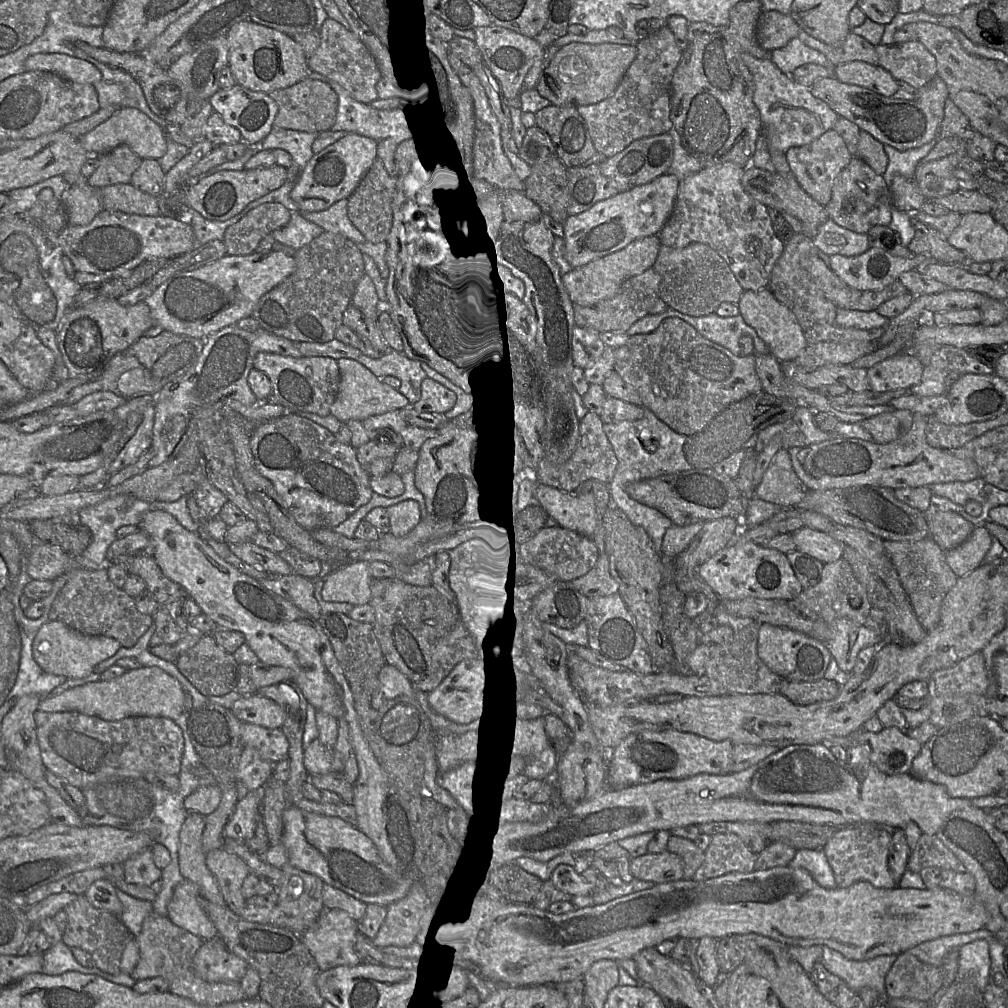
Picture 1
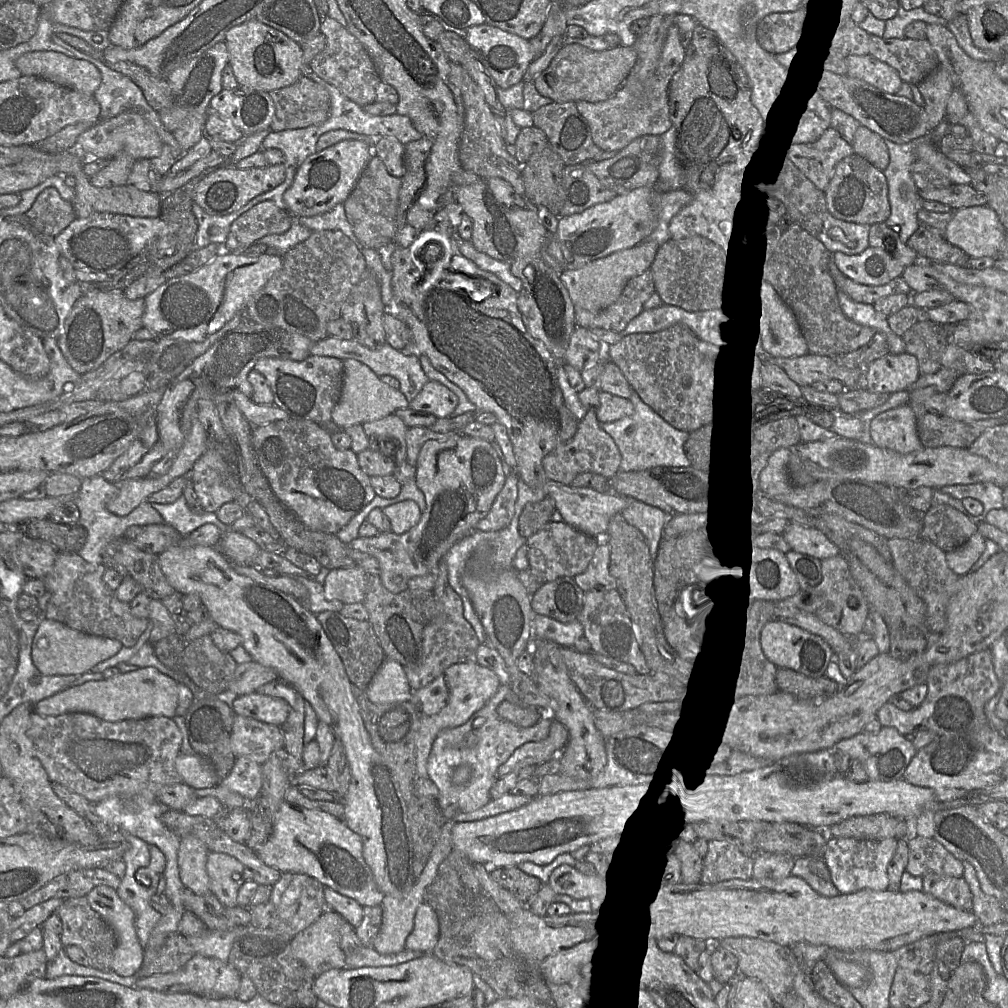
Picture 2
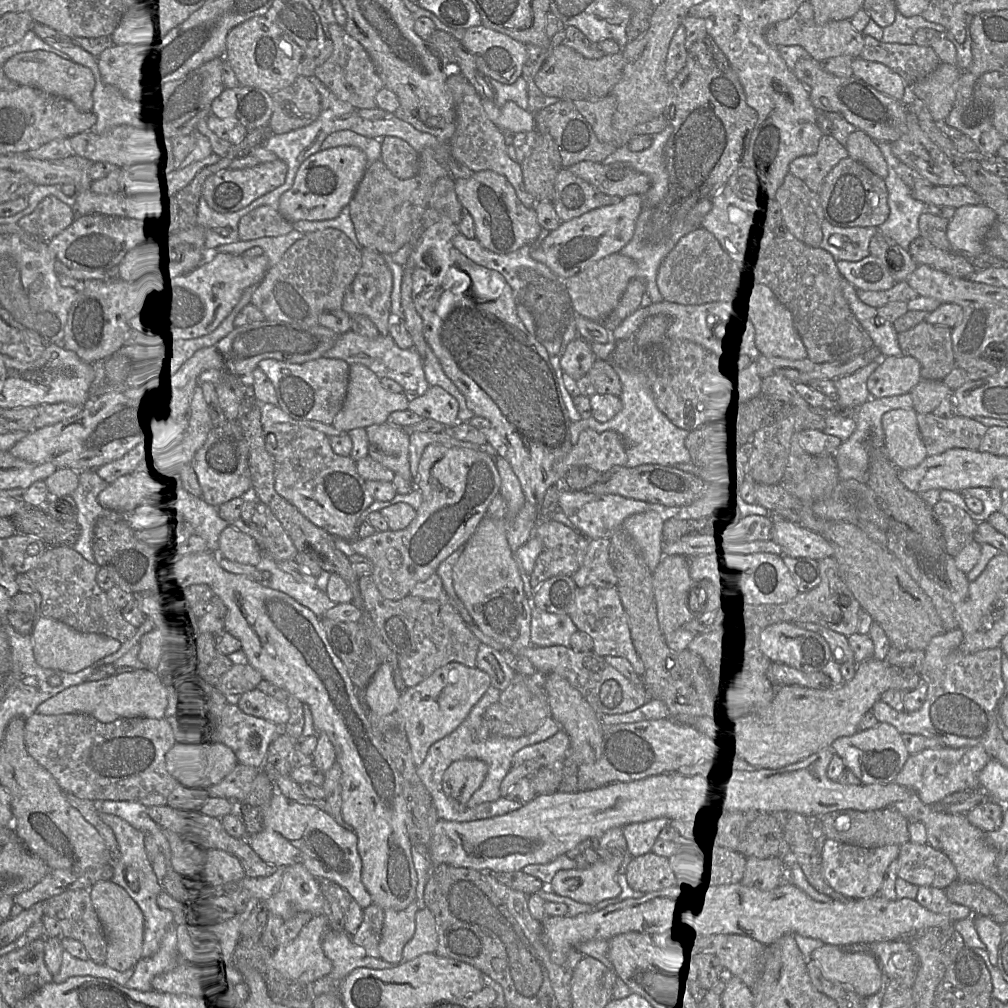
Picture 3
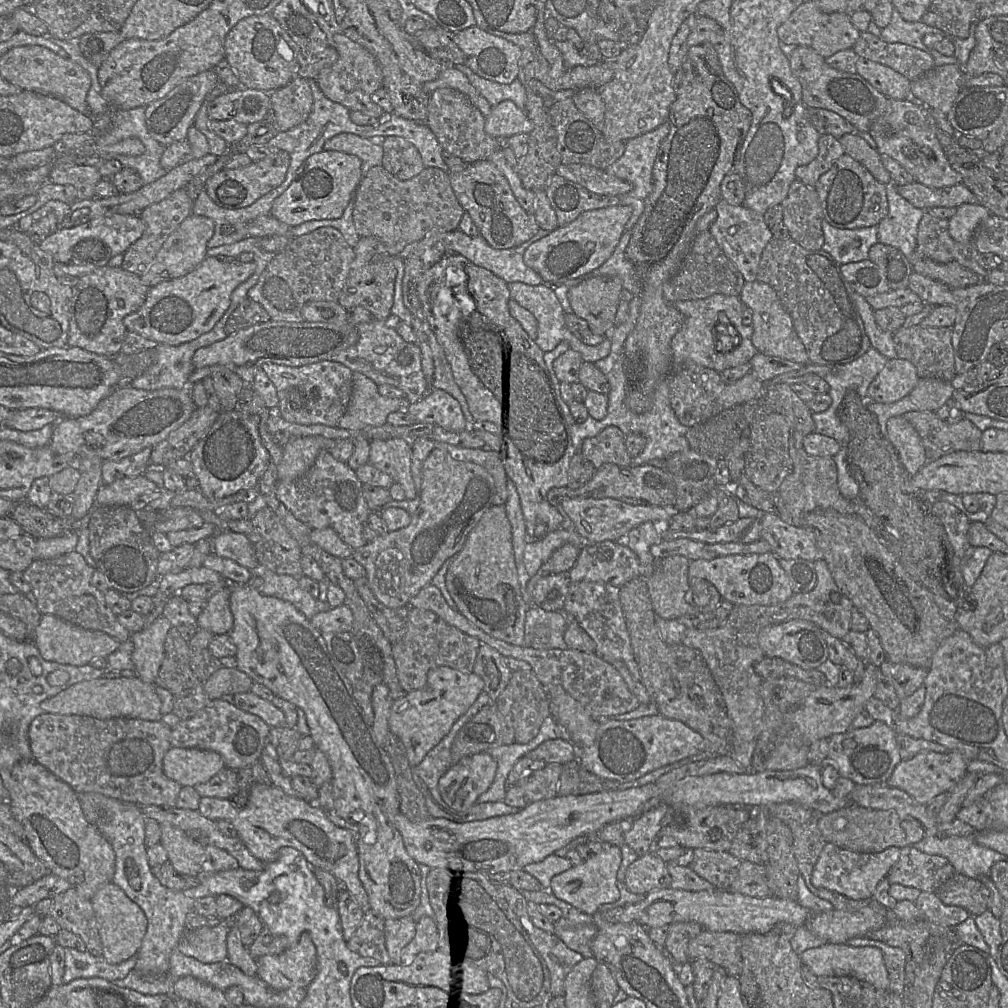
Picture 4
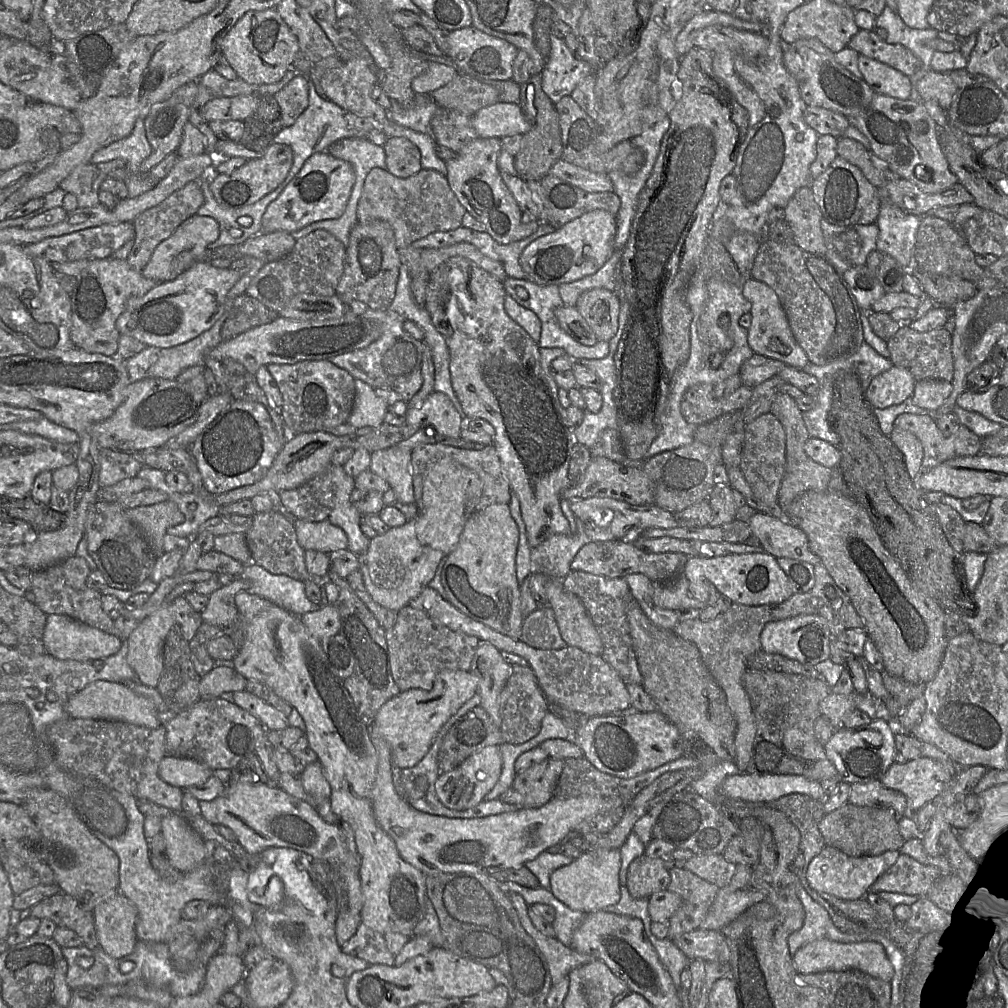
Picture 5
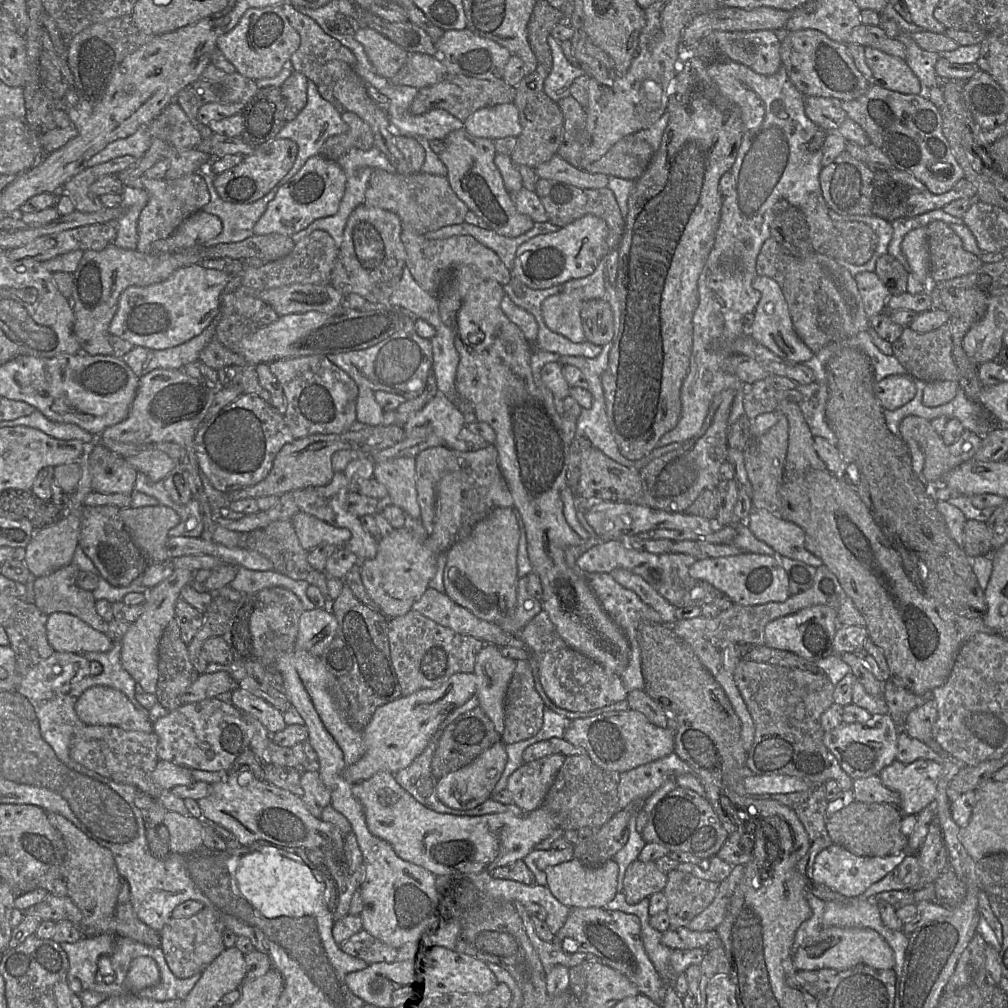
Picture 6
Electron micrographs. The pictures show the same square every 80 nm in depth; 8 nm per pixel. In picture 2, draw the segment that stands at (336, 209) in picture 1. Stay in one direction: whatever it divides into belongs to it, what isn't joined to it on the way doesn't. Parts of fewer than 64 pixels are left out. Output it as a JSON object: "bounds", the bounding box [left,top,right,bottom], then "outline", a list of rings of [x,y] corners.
{"bounds":[297,203,363,250],"outline":[[[344,203],[337,204],[328,212],[316,216],[299,217],[297,220],[300,224],[309,228],[313,232],[323,230],[340,230],[348,236],[360,250],[363,248],[362,243],[355,235],[353,228],[346,217]]]}

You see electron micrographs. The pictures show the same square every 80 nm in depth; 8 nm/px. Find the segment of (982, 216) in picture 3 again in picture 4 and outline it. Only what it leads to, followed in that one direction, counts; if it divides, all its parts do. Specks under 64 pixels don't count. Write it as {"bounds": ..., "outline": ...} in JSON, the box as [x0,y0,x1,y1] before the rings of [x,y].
{"bounds":[949,203,990,243],"outline":[[[964,203],[958,206],[955,215],[949,219],[950,236],[959,243],[972,243],[977,226],[990,214],[982,204]]]}

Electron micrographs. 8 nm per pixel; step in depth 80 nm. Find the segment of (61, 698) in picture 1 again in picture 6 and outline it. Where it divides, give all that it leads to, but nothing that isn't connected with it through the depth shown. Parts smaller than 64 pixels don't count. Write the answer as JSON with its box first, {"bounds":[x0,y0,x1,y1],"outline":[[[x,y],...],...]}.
{"bounds":[75,686,153,732],"outline":[[[93,686],[85,690],[75,703],[75,712],[85,725],[108,725],[128,731],[153,732],[153,722],[137,710],[125,694],[111,687]]]}

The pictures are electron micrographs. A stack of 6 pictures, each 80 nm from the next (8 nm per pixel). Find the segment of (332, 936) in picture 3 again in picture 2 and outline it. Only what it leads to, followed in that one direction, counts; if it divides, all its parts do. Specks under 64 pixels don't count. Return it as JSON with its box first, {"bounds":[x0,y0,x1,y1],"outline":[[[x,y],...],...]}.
{"bounds":[345,946,423,968],"outline":[[[360,946],[351,952],[346,952],[345,968],[381,967],[398,965],[423,954],[413,950],[404,949],[396,954],[379,954],[372,946]]]}

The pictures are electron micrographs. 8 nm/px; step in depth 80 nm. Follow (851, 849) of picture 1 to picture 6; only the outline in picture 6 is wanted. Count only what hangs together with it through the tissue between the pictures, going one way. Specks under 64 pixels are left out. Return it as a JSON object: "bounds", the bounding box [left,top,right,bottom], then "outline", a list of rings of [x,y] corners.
{"bounds":[812,844,908,898],"outline":[[[832,844],[817,854],[812,868],[812,881],[847,898],[856,898],[894,870],[908,853],[905,851],[886,857],[861,857],[850,853],[840,845]]]}

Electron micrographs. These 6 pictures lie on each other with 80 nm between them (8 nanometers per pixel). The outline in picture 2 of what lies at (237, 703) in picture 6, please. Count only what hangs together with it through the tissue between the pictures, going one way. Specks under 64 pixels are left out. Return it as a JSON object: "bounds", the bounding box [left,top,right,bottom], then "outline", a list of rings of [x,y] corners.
{"bounds":[231,691,289,726],"outline":[[[258,691],[237,696],[231,707],[237,715],[277,726],[281,726],[289,716],[289,705],[285,700]]]}

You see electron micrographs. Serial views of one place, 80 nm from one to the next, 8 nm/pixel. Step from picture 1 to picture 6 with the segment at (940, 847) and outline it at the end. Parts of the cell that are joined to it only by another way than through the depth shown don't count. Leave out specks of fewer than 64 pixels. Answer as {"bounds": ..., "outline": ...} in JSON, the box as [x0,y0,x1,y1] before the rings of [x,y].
{"bounds":[856,853,919,898],"outline":[[[908,853],[894,870],[880,881],[872,884],[861,896],[856,898],[874,898],[876,894],[887,891],[915,891],[919,881],[919,861],[916,854]]]}

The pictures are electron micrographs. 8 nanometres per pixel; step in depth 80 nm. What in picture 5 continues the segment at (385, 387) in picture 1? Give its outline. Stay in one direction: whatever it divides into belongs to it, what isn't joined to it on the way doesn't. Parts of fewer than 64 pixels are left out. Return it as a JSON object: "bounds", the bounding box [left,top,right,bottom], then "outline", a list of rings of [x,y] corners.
{"bounds":[347,379,387,429],"outline":[[[355,379],[356,396],[354,406],[347,423],[357,429],[366,426],[379,426],[384,422],[387,403],[375,393],[375,389],[366,382]]]}

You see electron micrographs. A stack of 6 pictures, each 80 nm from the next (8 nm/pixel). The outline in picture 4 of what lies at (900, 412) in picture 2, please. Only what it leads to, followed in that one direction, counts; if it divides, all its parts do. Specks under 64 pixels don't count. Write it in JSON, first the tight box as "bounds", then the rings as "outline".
{"bounds":[886,416,925,475],"outline":[[[894,416],[887,420],[886,432],[907,473],[915,475],[925,465],[925,449],[914,427],[902,416]]]}

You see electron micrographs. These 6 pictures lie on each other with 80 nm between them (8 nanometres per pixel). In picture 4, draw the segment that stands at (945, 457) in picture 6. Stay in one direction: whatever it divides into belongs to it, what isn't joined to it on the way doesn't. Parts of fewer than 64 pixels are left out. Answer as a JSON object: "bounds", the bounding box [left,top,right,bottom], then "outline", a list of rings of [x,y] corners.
{"bounds":[902,411,982,464],"outline":[[[910,411],[902,415],[916,430],[925,449],[925,464],[956,451],[980,451],[982,431],[962,418],[957,423],[940,420],[934,412]]]}

